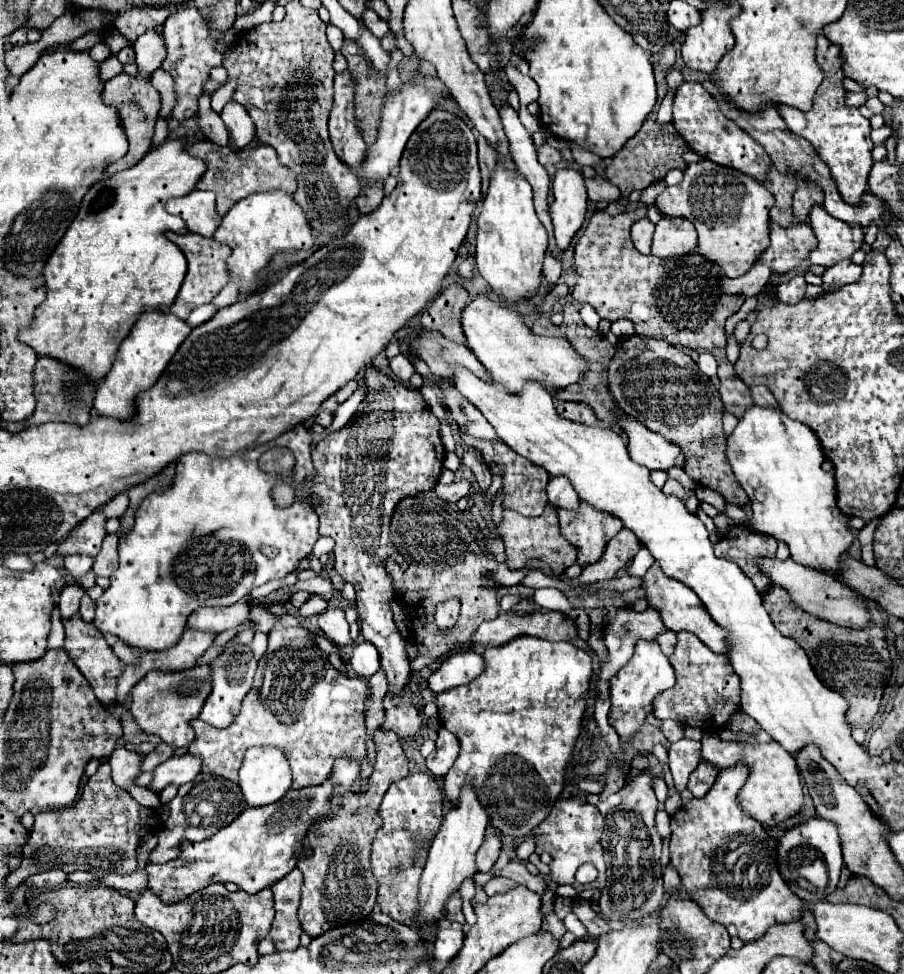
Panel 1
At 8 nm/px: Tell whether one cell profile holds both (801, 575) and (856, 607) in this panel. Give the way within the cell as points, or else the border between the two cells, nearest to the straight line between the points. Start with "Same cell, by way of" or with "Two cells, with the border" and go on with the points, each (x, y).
Same cell, by way of (819, 600)

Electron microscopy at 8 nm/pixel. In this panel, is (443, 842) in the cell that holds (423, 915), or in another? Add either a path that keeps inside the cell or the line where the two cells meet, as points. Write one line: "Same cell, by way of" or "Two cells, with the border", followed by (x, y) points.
Same cell, by way of (442, 878)

